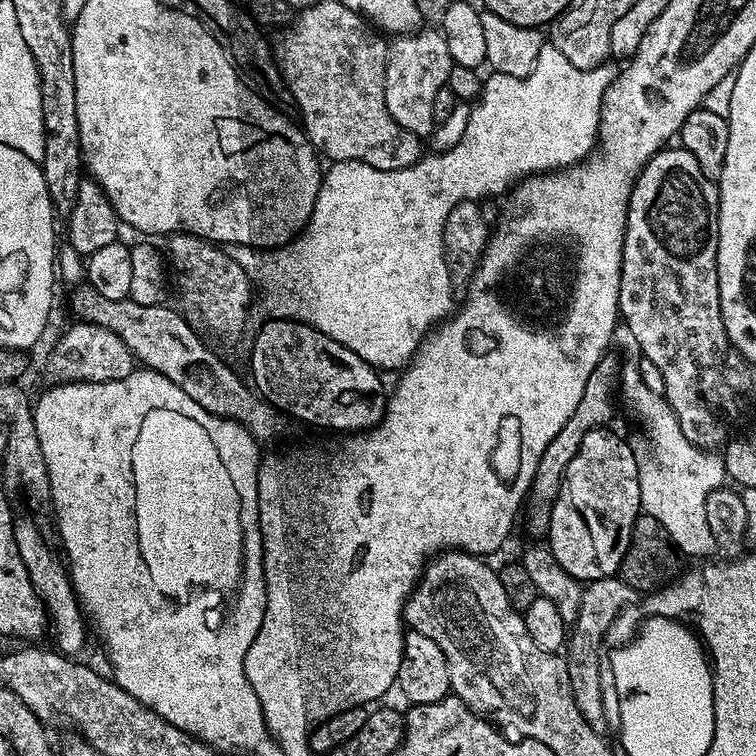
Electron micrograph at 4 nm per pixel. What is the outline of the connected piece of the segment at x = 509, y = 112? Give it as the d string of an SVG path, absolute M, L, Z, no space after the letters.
M545 42L530 75L514 78L510 74L492 72L489 80L487 77L483 81L462 138L445 152L421 155L418 163L402 170L378 170L366 162L353 160L329 163L308 225L299 236L280 248L231 245L232 256L252 279L259 301L260 298L268 301L264 308L265 317L290 320L292 304L298 302L292 294L296 294L296 298L298 294L332 294L332 333L328 336L346 346L346 350L354 350L358 358L377 370L403 369L425 336L454 311L444 249L444 227L450 210L464 200L480 202L483 196L511 193L528 176L570 168L591 156L600 135L602 100L616 79L617 71L617 65L612 62L596 68L574 66L574 62L570 62L555 44Z

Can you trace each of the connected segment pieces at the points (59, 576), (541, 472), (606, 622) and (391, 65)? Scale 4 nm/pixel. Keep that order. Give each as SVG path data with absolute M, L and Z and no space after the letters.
M17 519L14 524L14 538L18 546L18 554L22 558L22 566L26 566L26 574L30 574L30 582L48 612L50 636L56 639L55 651L69 658L79 657L79 652L84 648L86 618L82 613L82 605L76 598L76 592L72 589L72 581L61 557L59 555L56 557L52 553L52 548L44 541L39 526L32 520Z
M605 354L598 362L598 366L594 366L594 374L590 374L590 379L586 381L586 390L584 391L582 402L578 402L578 410L574 410L570 422L566 422L566 426L562 430L558 430L554 442L550 442L550 446L546 446L546 450L538 462L538 470L534 474L532 485L526 497L528 528L536 535L533 537L547 537L550 518L554 510L554 502L558 498L560 479L564 476L566 466L570 466L574 454L578 454L578 446L582 442L582 438L590 430L611 425L612 391L615 388L617 391L618 377L622 372L622 363L620 364L618 357L612 355Z
M619 575L607 576L601 580L593 580L583 585L580 593L580 605L575 620L571 621L567 633L566 659L570 674L570 690L574 694L574 702L578 702L578 710L582 710L582 718L595 732L603 733L604 729L604 688L600 685L600 643L608 632L608 627L616 620L616 615L627 604L635 605L638 593Z
M421 27L407 35L397 35L388 46L388 61L386 62L386 110L390 110L390 118L398 122L407 132L412 132L421 138L431 137L438 122L434 118L434 94L446 87L448 75L453 63L450 49L446 47L443 31Z

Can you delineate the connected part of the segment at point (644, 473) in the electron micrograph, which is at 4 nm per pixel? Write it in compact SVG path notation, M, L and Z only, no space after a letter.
M625 367L622 372L622 392L628 399L628 404L640 415L640 420L644 423L644 432L648 435L648 440L652 445L648 452L640 452L638 459L638 486L640 487L640 506L647 515L658 518L662 526L670 534L672 543L685 557L704 556L700 558L712 558L717 555L718 549L715 538L710 532L709 523L706 520L706 500L707 496L723 485L726 480L724 461L715 451L699 448L696 444L682 434L682 426L678 426L678 418L667 400L659 391L656 392L635 372L634 369Z

